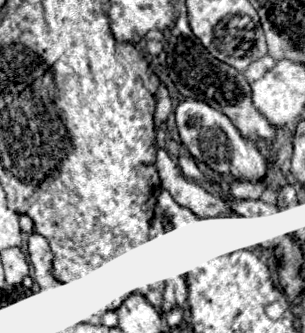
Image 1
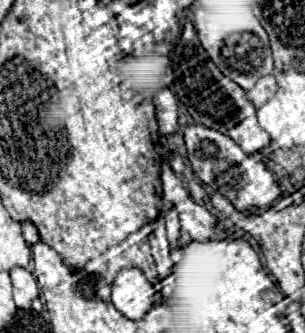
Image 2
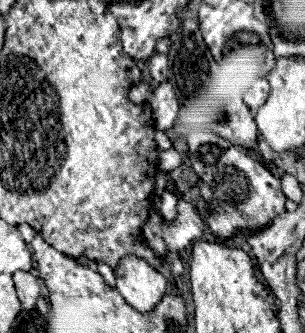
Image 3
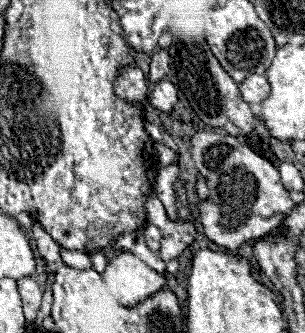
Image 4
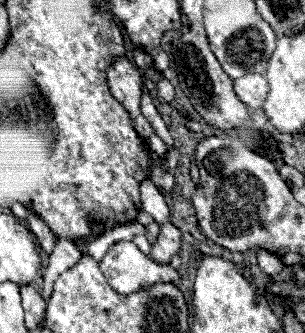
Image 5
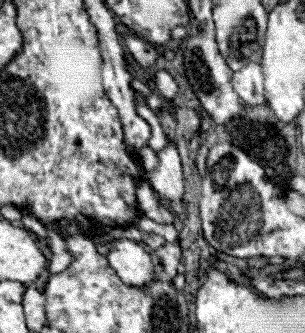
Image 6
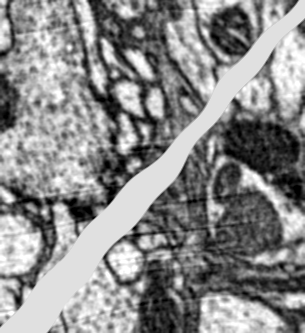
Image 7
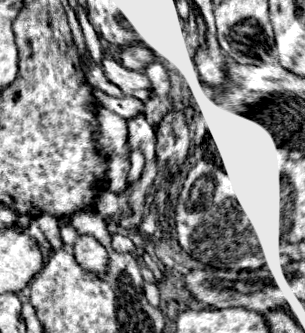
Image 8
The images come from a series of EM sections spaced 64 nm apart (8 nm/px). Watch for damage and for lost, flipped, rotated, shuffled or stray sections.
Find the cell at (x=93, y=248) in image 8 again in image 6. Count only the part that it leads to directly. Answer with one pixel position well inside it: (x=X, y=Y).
(x=133, y=263)

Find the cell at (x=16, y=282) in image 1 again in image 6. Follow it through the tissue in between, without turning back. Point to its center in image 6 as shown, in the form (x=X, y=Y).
(x=34, y=300)

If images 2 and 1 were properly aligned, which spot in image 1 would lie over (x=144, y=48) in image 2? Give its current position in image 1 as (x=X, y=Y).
(x=138, y=32)

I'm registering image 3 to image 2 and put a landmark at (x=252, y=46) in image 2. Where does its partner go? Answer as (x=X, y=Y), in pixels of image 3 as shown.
(x=252, y=47)

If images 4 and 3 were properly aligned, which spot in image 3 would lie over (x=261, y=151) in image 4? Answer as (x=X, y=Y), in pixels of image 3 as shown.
(x=258, y=155)

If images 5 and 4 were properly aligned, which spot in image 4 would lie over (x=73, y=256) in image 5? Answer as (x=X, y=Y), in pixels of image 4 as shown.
(x=74, y=258)

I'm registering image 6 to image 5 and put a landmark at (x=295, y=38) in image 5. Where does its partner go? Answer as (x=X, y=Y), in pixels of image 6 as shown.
(x=285, y=24)

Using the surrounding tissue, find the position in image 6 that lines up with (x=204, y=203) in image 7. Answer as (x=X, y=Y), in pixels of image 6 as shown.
(x=199, y=201)

